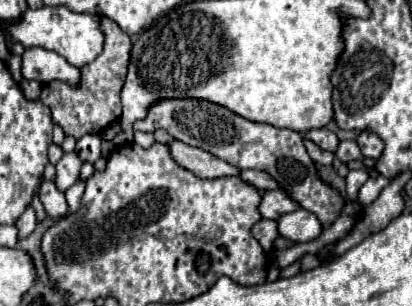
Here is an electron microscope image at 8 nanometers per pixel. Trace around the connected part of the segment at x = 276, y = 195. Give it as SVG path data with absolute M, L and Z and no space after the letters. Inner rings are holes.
M282 189L276 191L266 191L260 203L260 213L264 219L272 219L278 221L282 215L296 211L300 205Z

